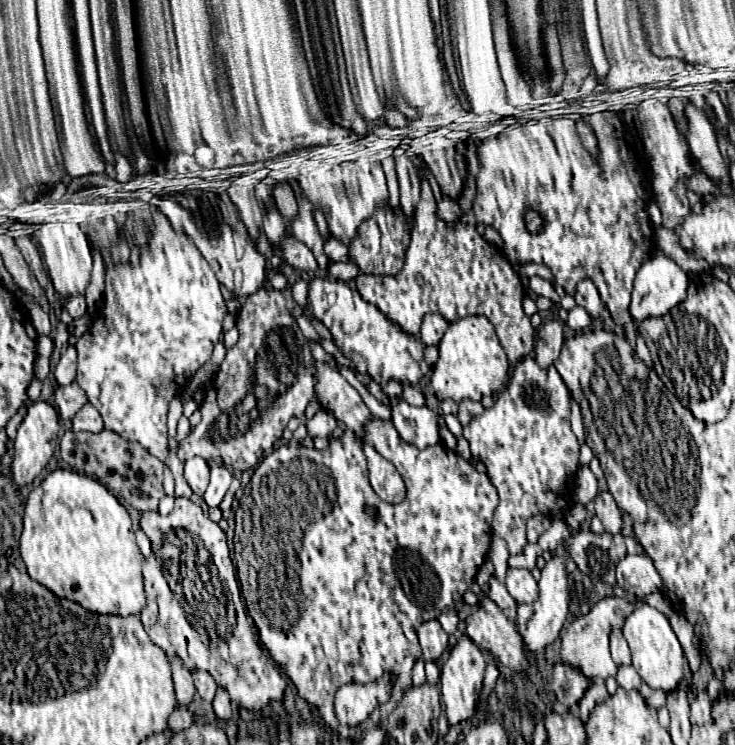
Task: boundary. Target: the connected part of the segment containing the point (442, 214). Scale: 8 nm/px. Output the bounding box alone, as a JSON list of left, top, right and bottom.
[437,196,463,226]

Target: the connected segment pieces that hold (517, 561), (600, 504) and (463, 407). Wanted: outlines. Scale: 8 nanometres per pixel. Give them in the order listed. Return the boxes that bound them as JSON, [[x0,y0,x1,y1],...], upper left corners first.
[[509,544,541,570],[595,492,623,534],[457,400,483,426]]

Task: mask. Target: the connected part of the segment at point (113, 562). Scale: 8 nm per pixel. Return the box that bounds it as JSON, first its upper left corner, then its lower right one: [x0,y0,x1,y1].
[21,470,146,616]

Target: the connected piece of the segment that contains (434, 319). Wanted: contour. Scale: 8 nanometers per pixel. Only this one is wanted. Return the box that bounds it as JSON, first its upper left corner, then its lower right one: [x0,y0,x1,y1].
[419,314,449,346]

